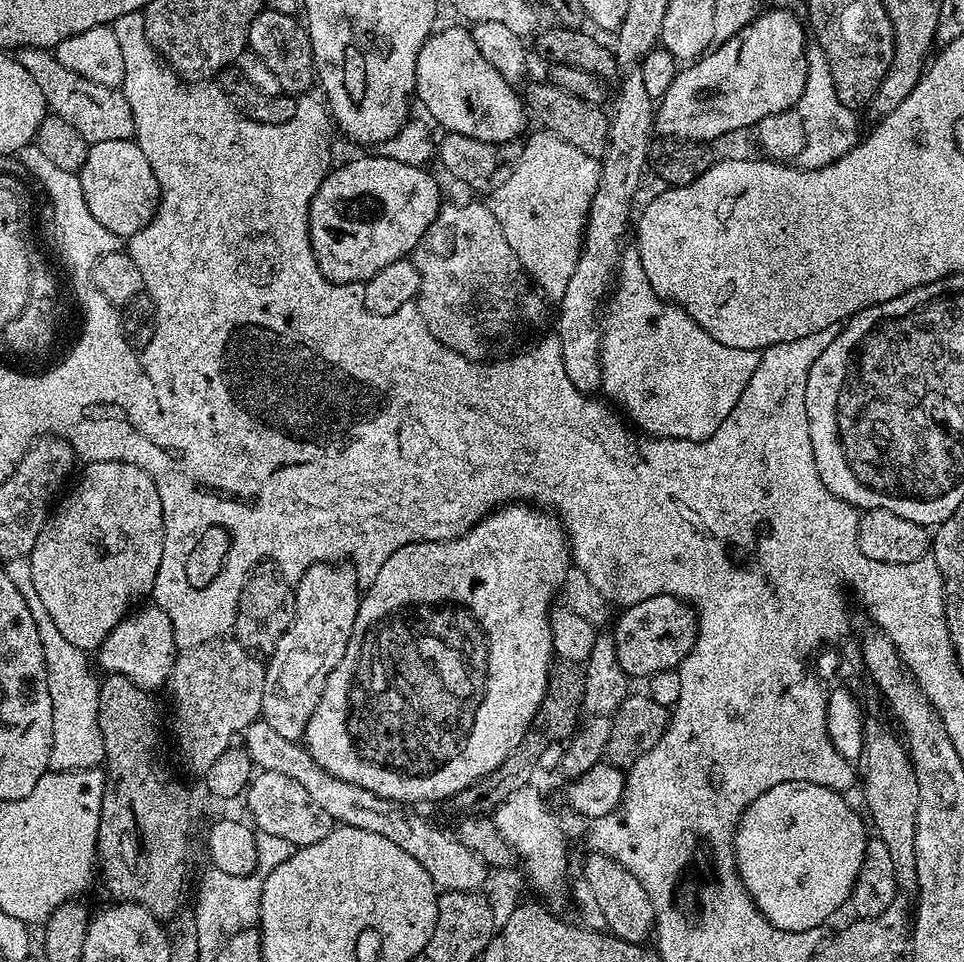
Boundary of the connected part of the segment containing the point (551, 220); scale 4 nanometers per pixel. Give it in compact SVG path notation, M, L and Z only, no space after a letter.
M547 130L539 131L525 142L524 150L517 158L512 173L500 185L497 183L491 189L493 192L490 207L494 218L498 218L498 226L502 226L502 234L506 234L506 242L510 242L510 250L518 254L521 268L549 301L558 302L564 297L570 274L574 274L574 266L580 257L588 207L592 205L592 195L600 185L600 164L597 157L588 156L578 150L578 146L570 146L570 142L558 138L558 134Z

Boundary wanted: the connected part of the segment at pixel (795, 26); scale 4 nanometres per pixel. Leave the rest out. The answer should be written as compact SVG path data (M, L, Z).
M776 8L773 12L761 11L745 28L740 28L729 40L717 43L707 54L695 62L681 67L670 82L663 96L659 97L654 112L654 128L661 137L673 140L712 142L727 132L739 128L751 129L766 114L784 112L796 108L807 78L806 28L792 12Z

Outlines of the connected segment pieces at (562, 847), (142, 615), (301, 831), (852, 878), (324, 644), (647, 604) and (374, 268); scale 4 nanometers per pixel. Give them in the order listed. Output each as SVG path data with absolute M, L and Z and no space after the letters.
M528 785L518 790L518 793L514 794L513 797L506 798L506 801L502 806L498 806L498 810L494 813L496 829L502 834L503 840L510 845L513 853L519 859L520 857L523 859L522 862L531 882L536 889L542 892L552 892L558 889L564 882L568 866L564 832L555 816L547 808L548 806L536 786Z
M155 606L139 608L125 616L118 626L114 626L114 630L110 630L99 646L98 655L105 673L130 678L130 682L140 688L157 690L169 683L172 668L176 665L176 635L170 618L162 609Z
M257 771L247 786L247 800L248 812L253 820L251 823L259 831L274 834L274 838L282 838L294 846L305 848L314 842L322 842L322 838L326 838L334 827L330 814L319 808L299 782L286 778L286 774Z
M782 782L778 786L770 786L742 814L740 824L736 828L736 837L732 839L732 847L736 849L736 868L740 872L742 882L750 894L750 898L758 906L758 910L778 930L787 932L805 932L811 928L818 928L827 925L827 920L839 910L840 907L849 903L852 887L858 878L858 870L862 866L862 858L866 850L866 842L870 838L869 833L864 833L864 824L860 821L860 816L844 801L845 797L839 792L830 790L826 786L814 786L810 782Z
M321 562L310 566L306 574L302 574L302 578L295 581L294 587L296 589L294 622L290 622L286 634L278 638L278 642L272 647L266 660L262 686L262 706L264 707L262 718L270 726L274 726L274 730L278 730L282 738L299 741L306 730L306 722L310 722L322 698L322 690L326 690L326 682L334 666L338 666L338 662L342 662L342 654L346 654L350 634L354 634L362 585L357 580L355 571L347 563Z
M655 596L646 598L637 604L627 605L621 612L624 613L617 618L616 629L611 629L610 635L616 647L618 662L628 677L646 676L651 678L658 672L679 669L680 663L684 661L686 654L690 654L696 641L696 614L689 604L679 600L676 596Z
M373 154L373 156L360 156L357 160L352 160L349 164L342 165L341 168L336 166L329 171L318 186L318 190L308 207L308 237L312 239L312 249L314 250L314 258L316 259L318 270L322 270L322 274L327 280L333 280L335 284L363 285L365 280L369 280L378 270L382 270L382 266L390 266L390 262L411 257L412 251L418 246L418 242L422 238L422 234L426 232L430 222L434 222L434 218L440 213L440 205L442 203L440 188L436 185L435 178L428 176L428 170L427 167L418 164L407 164L406 162L398 162L389 156Z

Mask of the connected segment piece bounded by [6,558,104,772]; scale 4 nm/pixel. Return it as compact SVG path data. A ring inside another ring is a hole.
M31 559L9 560L6 567L10 574L10 582L18 586L18 594L30 606L30 614L34 614L34 622L38 626L38 638L42 642L42 654L46 658L46 678L52 703L52 729L56 735L52 737L52 753L49 768L54 764L54 772L79 772L82 768L98 768L104 763L104 739L98 726L98 694L100 680L88 669L89 653L83 652L69 640L62 638L58 626L54 626L54 618L50 618L45 604L38 598L38 590L34 587L34 574L30 574Z

